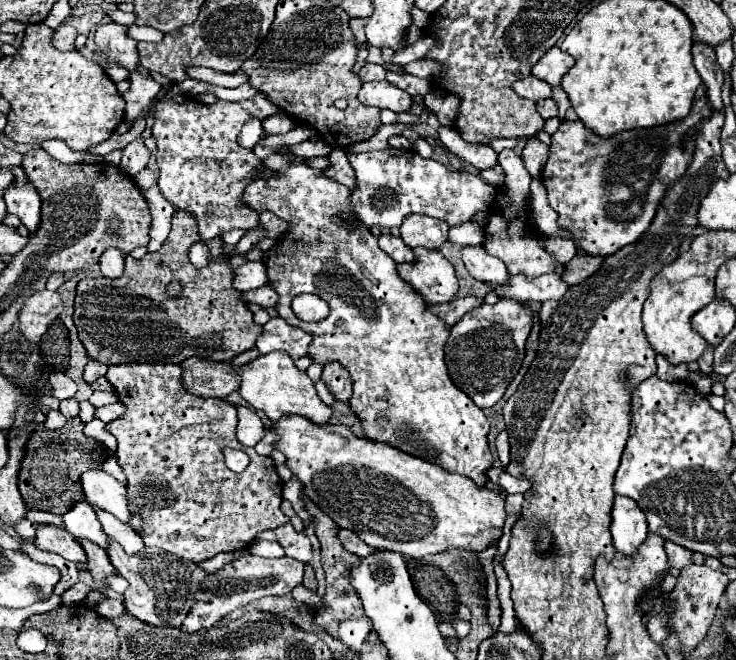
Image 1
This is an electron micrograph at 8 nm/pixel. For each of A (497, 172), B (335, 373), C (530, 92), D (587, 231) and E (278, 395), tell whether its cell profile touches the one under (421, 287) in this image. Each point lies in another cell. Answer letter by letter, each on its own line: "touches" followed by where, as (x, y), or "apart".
A: apart
B: apart
C: apart
D: apart
E: apart

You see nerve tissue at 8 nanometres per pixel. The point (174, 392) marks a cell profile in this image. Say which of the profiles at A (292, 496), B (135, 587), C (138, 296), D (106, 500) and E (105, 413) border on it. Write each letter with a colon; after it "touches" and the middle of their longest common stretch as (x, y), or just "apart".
A: touches (282, 491)
B: touches (171, 553)
C: touches (145, 362)
D: touches (128, 503)
E: touches (120, 415)

